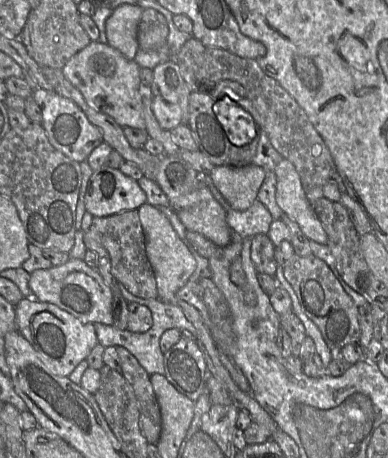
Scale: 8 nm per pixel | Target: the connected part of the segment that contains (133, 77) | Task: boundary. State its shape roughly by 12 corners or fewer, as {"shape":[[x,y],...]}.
{"shape":[[91,41],[62,68],[94,109],[146,129],[141,67]]}

